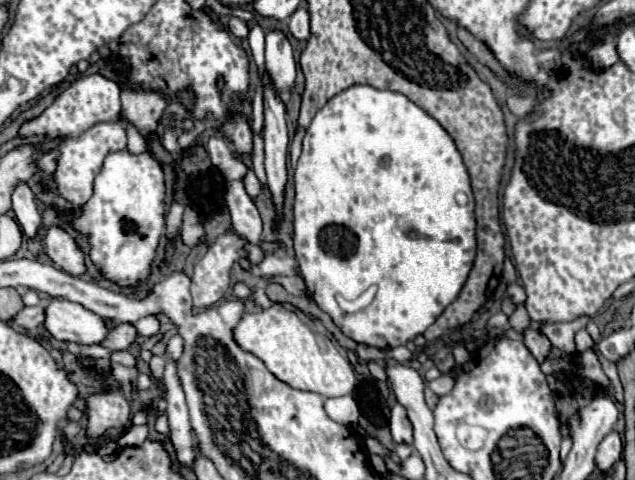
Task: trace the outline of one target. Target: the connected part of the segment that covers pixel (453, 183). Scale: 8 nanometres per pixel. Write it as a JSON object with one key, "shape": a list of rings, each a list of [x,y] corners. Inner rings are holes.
{"shape":[[[351,85],[349,89],[331,97],[325,103],[325,107],[321,107],[317,111],[317,115],[313,117],[313,121],[305,133],[303,153],[297,161],[293,181],[295,181],[295,209],[293,209],[295,237],[293,237],[293,243],[295,243],[295,255],[297,255],[301,275],[305,279],[311,299],[327,315],[331,315],[335,325],[349,339],[353,339],[355,343],[365,343],[365,345],[389,351],[389,349],[405,345],[407,341],[421,335],[429,325],[435,323],[435,319],[443,313],[443,309],[457,299],[457,295],[473,267],[473,259],[475,259],[475,213],[473,213],[475,201],[473,201],[473,191],[469,185],[469,173],[465,171],[463,159],[461,159],[453,139],[449,139],[447,131],[433,117],[429,117],[425,111],[421,111],[421,107],[417,107],[415,103],[405,99],[405,95],[395,93],[395,91],[379,91],[371,85]],[[411,231],[421,235],[421,239],[411,239],[409,237]],[[371,285],[377,285],[377,295],[371,305],[367,305],[365,309],[361,309],[357,313],[345,313],[339,307],[339,303],[335,299],[337,295],[355,299],[355,295],[363,293]]]}

